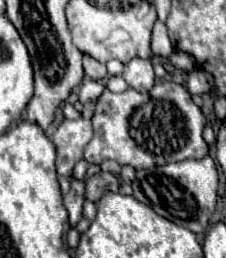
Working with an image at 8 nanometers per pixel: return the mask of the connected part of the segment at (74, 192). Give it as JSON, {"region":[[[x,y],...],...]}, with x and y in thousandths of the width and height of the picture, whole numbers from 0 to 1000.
{"region":[[[319,686],[310,694],[310,740],[301,756],[283,764],[283,802],[301,810],[310,826],[310,872],[336,872],[363,841],[363,787],[372,787],[372,733],[381,733],[381,709],[372,694],[336,694]]]}

